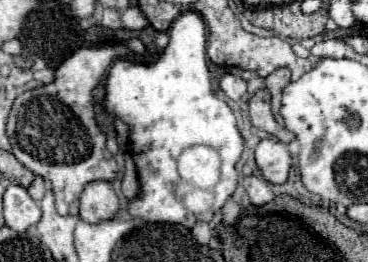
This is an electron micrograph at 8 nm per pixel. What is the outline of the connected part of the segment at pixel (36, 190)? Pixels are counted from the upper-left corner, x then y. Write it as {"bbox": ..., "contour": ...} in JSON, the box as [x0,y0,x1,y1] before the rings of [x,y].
{"bbox":[29,176,45,202],"contour":[[[35,176],[33,184],[29,186],[29,194],[31,194],[31,198],[37,200],[37,202],[43,198],[43,194],[45,194],[45,180],[43,180],[41,176]]]}

